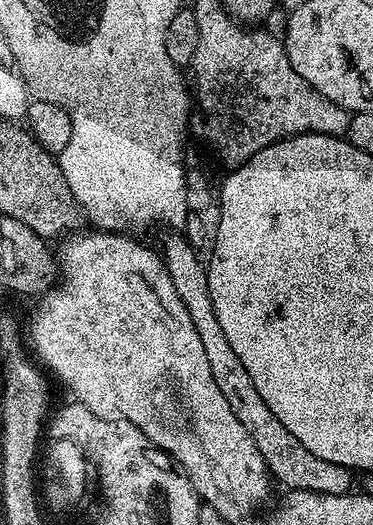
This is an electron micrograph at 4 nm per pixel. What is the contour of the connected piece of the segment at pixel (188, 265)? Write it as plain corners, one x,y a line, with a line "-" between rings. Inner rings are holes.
169,233
165,244
159,247
165,261
165,268
171,277
171,285
175,285
175,293
179,293
179,301
183,301
187,313
191,313
191,321
195,324
195,333
199,333
199,341
207,353
207,362
211,365
211,377
215,385
219,385
219,393
227,397
227,405
231,405
231,413
239,417
243,429
251,433
251,441
255,441
255,449
265,462
270,476
277,479
289,491
310,491
311,493
327,493
328,495
348,495
354,490
354,472
343,465
335,465
335,461
323,461
323,457
315,457
315,453
307,453
306,447
291,433
287,433
287,425
267,409
263,397
259,397
259,389
255,389
255,381
247,369
243,369
243,361
239,361
235,349
231,349
231,341
219,326
219,317
215,317
215,305
211,305
211,289
209,273
203,259
188,242
184,234

